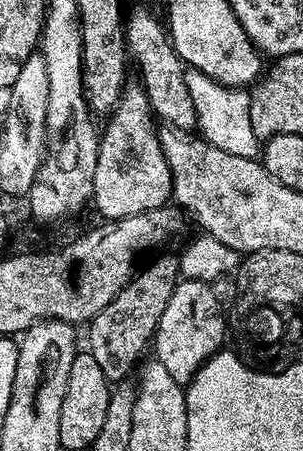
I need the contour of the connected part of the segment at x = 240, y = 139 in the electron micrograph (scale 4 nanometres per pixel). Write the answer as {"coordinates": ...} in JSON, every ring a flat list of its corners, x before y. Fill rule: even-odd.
{"coordinates":[[194,67,187,69,185,83,188,85,188,92,192,95,192,102,196,106,197,127,203,138,214,147,234,156,257,157,260,152,260,142,252,132,249,93,240,88,221,85]]}

